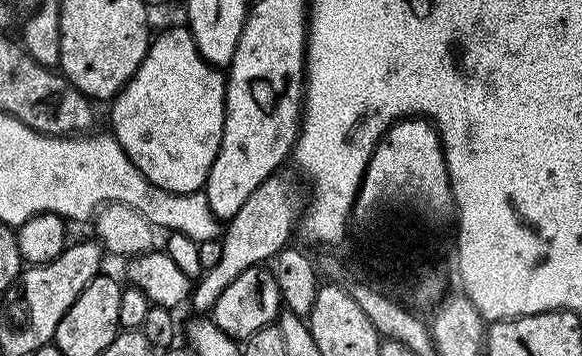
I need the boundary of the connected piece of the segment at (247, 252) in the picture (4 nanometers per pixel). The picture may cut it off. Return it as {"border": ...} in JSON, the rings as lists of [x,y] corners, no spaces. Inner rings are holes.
{"border":[[[274,175],[259,183],[259,187],[251,191],[247,203],[243,203],[243,207],[239,207],[239,211],[228,218],[220,238],[223,252],[219,255],[219,264],[204,270],[192,286],[191,306],[194,314],[208,314],[215,303],[219,303],[219,295],[223,295],[223,291],[227,291],[227,287],[231,287],[231,283],[243,275],[243,271],[272,262],[275,254],[290,244],[289,236],[293,229],[295,233],[303,213],[303,197],[301,201],[301,193],[291,178],[281,176]]]}

